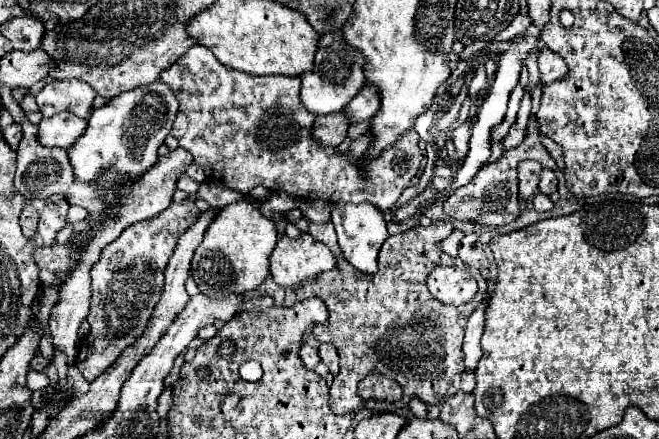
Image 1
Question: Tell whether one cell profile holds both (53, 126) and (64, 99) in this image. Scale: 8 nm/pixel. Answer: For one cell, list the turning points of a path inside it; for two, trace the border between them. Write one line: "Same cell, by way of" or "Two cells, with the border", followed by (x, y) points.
Two cells, with the border (44, 118), (53, 117), (54, 115), (61, 113), (62, 111), (70, 111), (71, 114), (77, 115), (79, 118), (82, 119), (87, 118)

